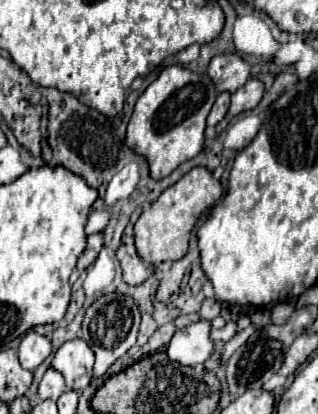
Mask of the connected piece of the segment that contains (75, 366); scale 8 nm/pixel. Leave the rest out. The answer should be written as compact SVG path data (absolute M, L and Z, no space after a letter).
M71 339L59 347L51 367L63 373L67 387L85 389L93 379L95 353L83 339Z

